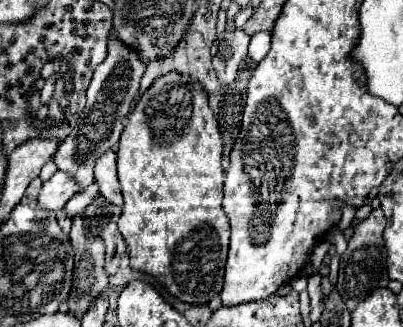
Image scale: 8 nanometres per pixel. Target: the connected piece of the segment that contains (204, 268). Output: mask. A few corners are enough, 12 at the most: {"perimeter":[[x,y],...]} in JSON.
{"perimeter":[[176,70],[118,144],[130,266],[188,304],[224,282],[222,134]]}

